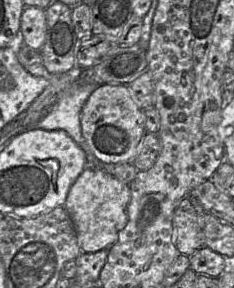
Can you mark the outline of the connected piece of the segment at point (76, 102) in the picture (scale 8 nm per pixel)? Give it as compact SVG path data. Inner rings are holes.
M71 83L52 106L50 112L32 128L42 130L66 131L69 136L85 151L88 166L98 166L99 163L90 151L81 130L81 110L88 97L100 85Z

